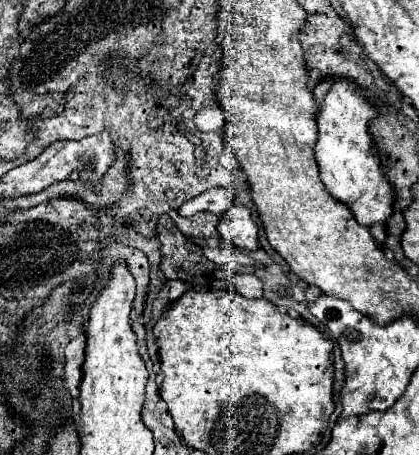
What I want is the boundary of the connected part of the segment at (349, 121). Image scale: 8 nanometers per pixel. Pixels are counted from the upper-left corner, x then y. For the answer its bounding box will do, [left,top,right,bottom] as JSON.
[315,79,393,227]

